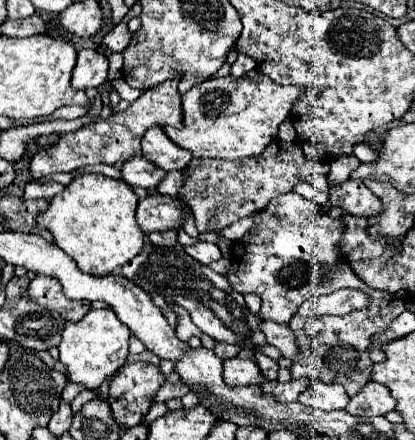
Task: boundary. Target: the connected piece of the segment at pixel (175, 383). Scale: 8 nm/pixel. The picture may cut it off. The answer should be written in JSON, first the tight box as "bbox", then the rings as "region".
{"bbox":[158,373,190,401],"region":[[[170,373],[166,375],[166,387],[162,387],[162,391],[158,393],[158,401],[168,401],[174,397],[184,397],[190,391],[190,387],[182,381],[182,377],[178,373]]]}

